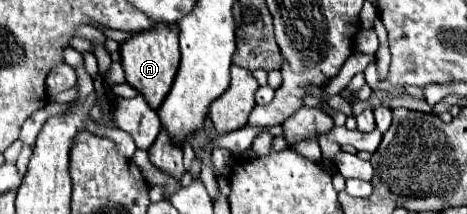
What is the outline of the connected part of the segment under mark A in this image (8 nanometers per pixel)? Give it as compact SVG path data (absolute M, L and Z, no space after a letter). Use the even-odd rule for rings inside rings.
M156 25L150 31L142 31L128 41L122 43L120 47L122 55L122 67L126 73L126 81L146 99L146 103L152 109L158 109L164 97L168 95L172 81L178 71L180 63L180 47L178 47L178 33L172 31L168 25Z

